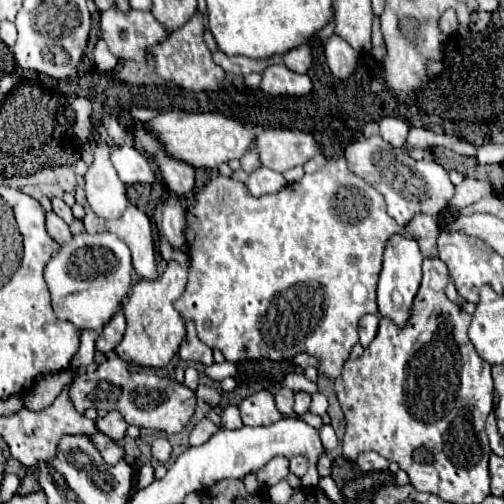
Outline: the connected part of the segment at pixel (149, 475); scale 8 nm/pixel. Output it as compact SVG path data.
M147 463L138 469L137 487L139 487L139 489L145 489L145 487L149 487L151 483L153 483L153 465Z

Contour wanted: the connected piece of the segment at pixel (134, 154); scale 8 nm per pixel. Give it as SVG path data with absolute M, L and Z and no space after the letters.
M131 143L111 149L111 163L125 185L153 183L157 179L151 159L145 157L145 153L137 151Z

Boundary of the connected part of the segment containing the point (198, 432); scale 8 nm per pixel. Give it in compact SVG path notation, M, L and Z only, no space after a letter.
M201 419L201 421L193 427L193 431L191 431L191 435L189 435L189 443L191 443L193 447L197 447L197 445L201 445L201 443L207 443L215 433L217 433L217 425L213 425L209 419Z

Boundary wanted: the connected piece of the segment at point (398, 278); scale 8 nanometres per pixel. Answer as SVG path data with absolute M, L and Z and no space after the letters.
M393 233L387 239L383 269L381 269L379 287L377 287L377 303L379 303L379 313L383 317L393 319L393 323L397 323L399 327L407 323L409 303L413 301L413 295L417 293L417 287L421 283L421 261L423 261L423 255L409 233Z

